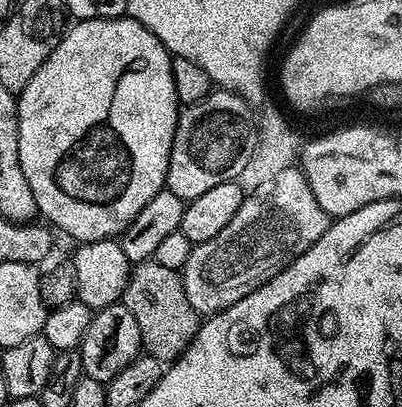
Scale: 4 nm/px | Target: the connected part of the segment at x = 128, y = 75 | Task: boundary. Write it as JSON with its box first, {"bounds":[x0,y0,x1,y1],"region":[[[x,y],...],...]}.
{"bounds":[17,16,181,243],"region":[[[124,16],[122,18],[84,18],[66,27],[63,39],[49,52],[45,64],[37,68],[33,80],[25,84],[25,88],[17,95],[17,109],[19,112],[19,159],[21,172],[25,172],[25,180],[29,180],[29,188],[33,188],[33,200],[37,200],[39,214],[56,231],[64,230],[71,238],[76,238],[76,243],[96,242],[97,240],[118,239],[129,224],[157,196],[159,190],[167,185],[167,169],[169,168],[169,152],[175,135],[175,125],[179,119],[181,103],[175,85],[173,84],[173,68],[171,67],[172,55],[167,49],[145,28],[137,19]]]}

